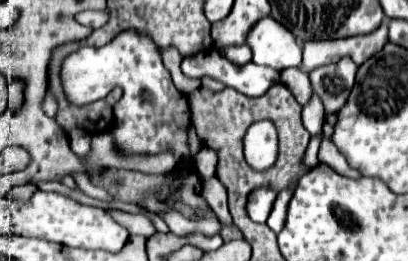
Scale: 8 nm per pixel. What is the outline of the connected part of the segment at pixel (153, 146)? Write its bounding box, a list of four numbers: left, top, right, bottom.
[60,29,190,161]

